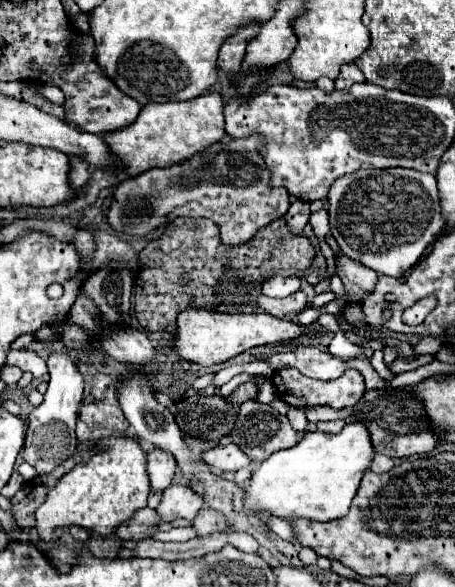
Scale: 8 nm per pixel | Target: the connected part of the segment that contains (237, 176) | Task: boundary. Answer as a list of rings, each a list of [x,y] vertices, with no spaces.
[[[259,134],[219,140],[185,162],[167,168],[151,168],[123,180],[113,192],[115,196],[107,212],[109,226],[115,232],[143,238],[179,216],[209,218],[221,228],[223,244],[241,246],[249,242],[257,230],[271,224],[271,220],[283,218],[289,210],[287,190],[269,186],[271,174],[257,150],[261,140]]]

